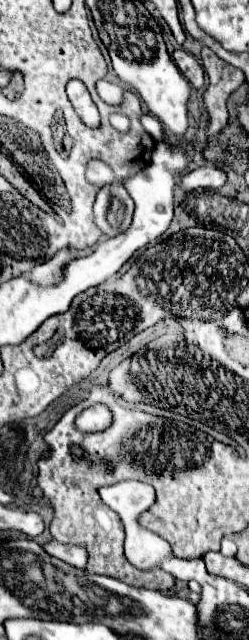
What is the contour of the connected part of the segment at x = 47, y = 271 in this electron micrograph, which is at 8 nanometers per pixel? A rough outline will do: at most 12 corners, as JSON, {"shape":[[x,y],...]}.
{"shape":[[61,250],[27,274],[35,284],[55,284],[61,268],[77,256]]}

